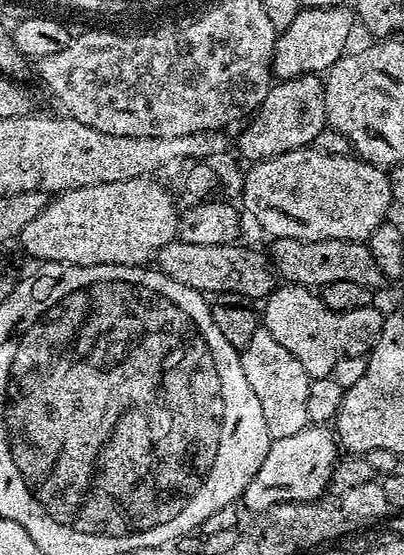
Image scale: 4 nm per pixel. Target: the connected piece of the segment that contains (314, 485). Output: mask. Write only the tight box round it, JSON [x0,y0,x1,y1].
[243,425,339,514]

